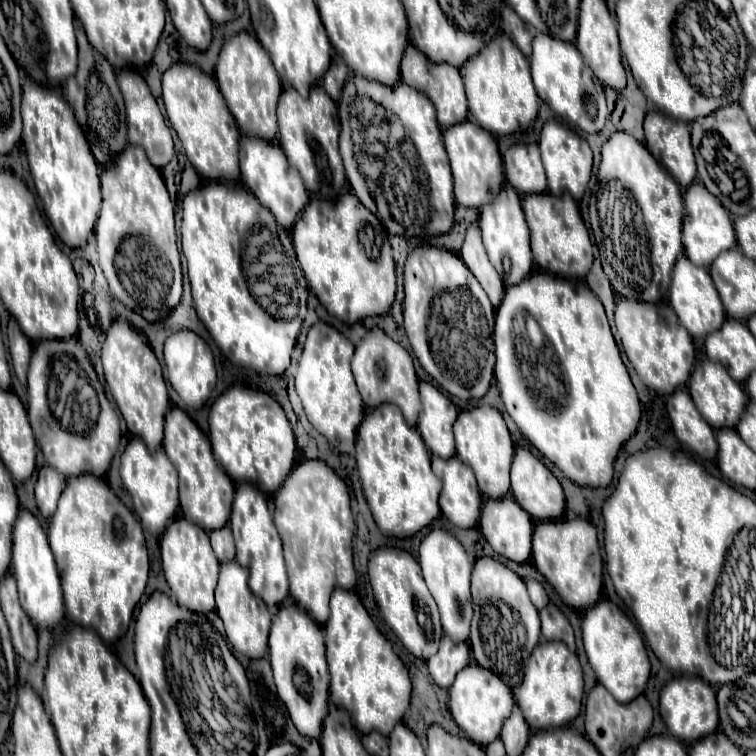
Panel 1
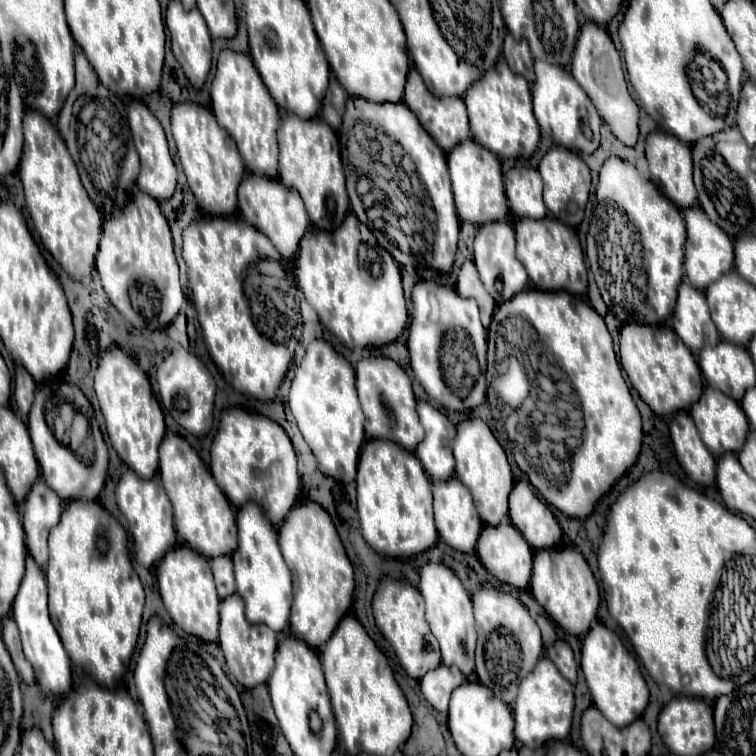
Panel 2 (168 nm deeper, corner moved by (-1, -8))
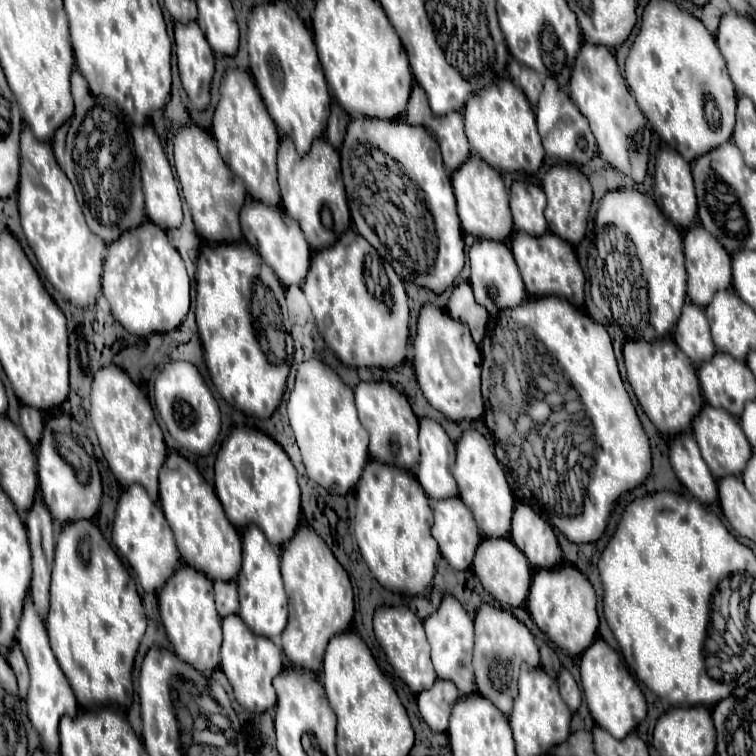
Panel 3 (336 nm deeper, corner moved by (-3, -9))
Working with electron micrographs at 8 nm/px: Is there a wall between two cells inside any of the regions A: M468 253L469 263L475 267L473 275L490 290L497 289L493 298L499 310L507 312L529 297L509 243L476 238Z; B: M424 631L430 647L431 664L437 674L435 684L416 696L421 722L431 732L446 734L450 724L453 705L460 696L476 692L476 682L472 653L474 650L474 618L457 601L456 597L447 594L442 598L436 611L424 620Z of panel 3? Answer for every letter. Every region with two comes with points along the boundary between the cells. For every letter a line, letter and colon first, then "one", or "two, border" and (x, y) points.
A: one
B: two, border (438, 679), (449, 680), (455, 686), (459, 696)

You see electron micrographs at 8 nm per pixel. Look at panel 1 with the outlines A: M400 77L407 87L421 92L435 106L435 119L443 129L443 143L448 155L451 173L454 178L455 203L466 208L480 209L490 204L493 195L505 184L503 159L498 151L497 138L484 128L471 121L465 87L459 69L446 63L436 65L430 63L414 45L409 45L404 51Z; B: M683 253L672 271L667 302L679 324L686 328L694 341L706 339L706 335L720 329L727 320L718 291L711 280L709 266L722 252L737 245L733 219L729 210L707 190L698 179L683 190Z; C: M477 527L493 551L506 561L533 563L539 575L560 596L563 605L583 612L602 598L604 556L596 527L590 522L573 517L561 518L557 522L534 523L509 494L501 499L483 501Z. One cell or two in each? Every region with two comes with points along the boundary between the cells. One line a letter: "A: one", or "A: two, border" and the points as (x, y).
A: two, border (469, 118), (456, 123), (443, 129)
B: two, border (682, 254), (695, 265), (708, 269)
C: two, border (534, 523), (532, 525), (530, 561)

